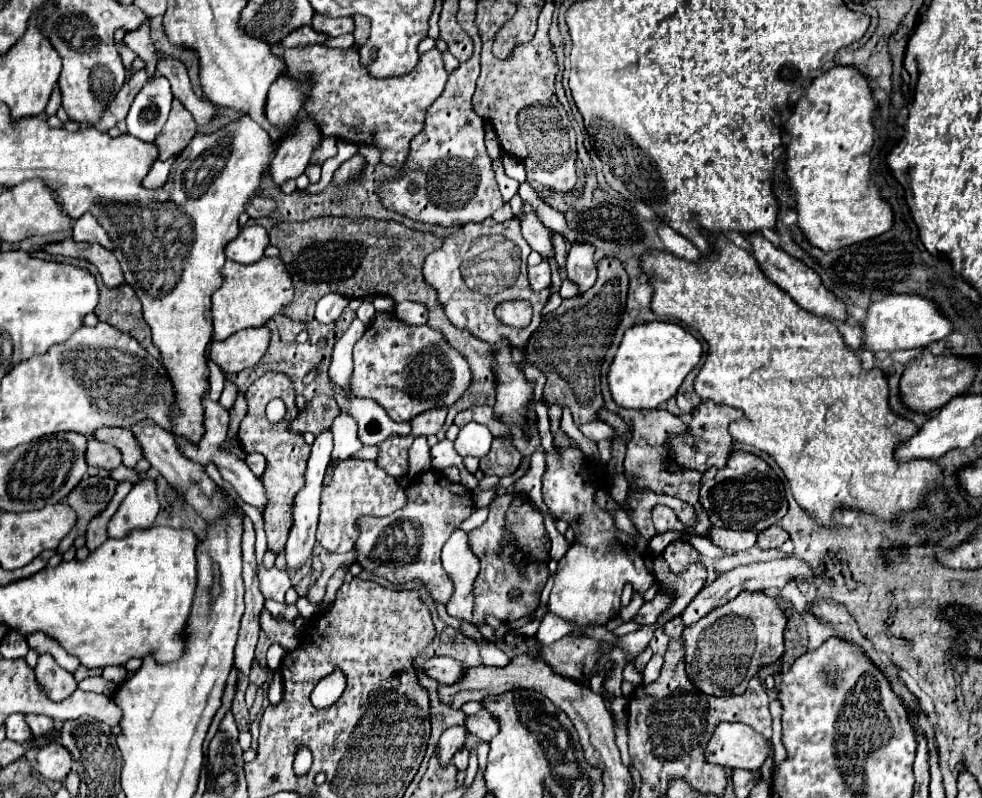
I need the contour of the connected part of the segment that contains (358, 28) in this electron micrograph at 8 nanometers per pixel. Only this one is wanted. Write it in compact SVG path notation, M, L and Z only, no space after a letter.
M353 16L355 20L355 44L361 46L369 38L369 18L367 16Z

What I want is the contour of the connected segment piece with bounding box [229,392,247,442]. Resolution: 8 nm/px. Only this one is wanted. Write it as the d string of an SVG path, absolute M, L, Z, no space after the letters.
M239 392L239 394L237 394L235 404L233 404L233 408L231 408L229 412L231 412L229 442L235 442L235 440L237 440L237 430L239 430L239 424L241 424L241 420L245 418L245 412L247 412L247 400L245 400L245 394L243 394L243 392Z

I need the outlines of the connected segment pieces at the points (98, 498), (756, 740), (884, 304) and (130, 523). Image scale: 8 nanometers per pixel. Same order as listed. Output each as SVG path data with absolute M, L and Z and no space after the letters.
M85 476L81 484L67 496L69 506L77 512L77 526L61 540L57 546L57 554L65 554L77 536L83 536L87 532L89 522L93 520L95 514L103 512L109 500L113 498L117 488L117 480L113 478L101 478L101 476Z
M721 722L705 748L707 762L745 770L759 770L769 754L771 740L741 722Z
M897 294L887 296L879 302L873 302L867 310L867 318L863 322L865 330L865 348L879 352L895 352L905 348L923 348L931 342L943 340L953 332L953 322L939 310L933 300L927 300L917 294Z
M149 478L137 482L109 522L111 538L125 538L133 530L151 528L159 512L157 484Z

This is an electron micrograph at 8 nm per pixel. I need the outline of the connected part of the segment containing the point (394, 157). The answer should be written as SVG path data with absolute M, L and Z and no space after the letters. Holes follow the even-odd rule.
M309 46L303 50L291 48L285 50L283 60L295 78L303 74L309 74L313 78L313 92L309 102L305 104L305 112L311 114L313 104L313 116L319 122L323 136L335 136L339 140L343 138L353 144L373 144L381 152L381 164L393 166L397 170L405 168L409 158L409 142L415 134L421 132L427 108L441 96L449 76L447 70L443 68L441 52L437 48L421 54L413 72L387 80L375 80L369 74L369 70L363 68L357 48L347 50L327 46ZM315 66L317 98L321 102L317 110L315 110Z

